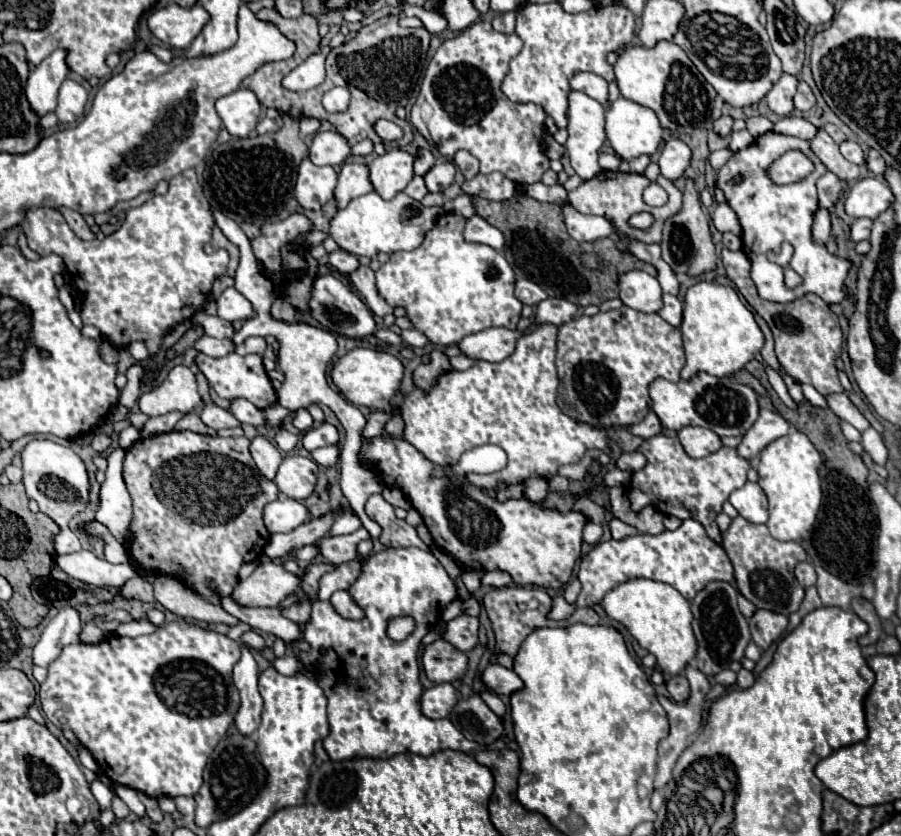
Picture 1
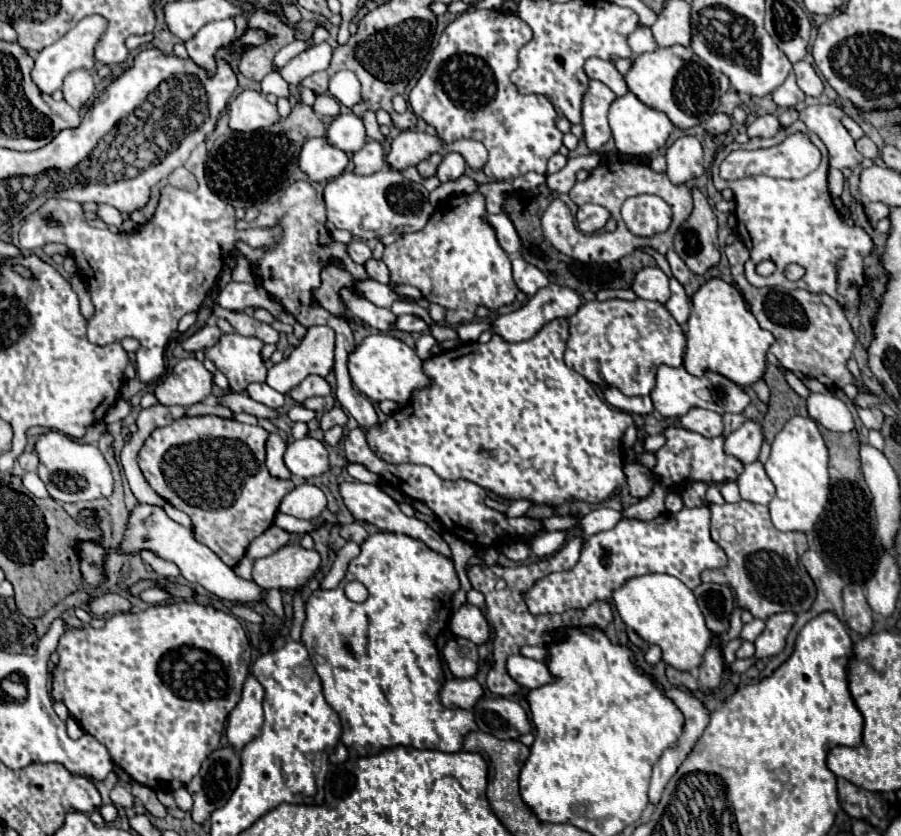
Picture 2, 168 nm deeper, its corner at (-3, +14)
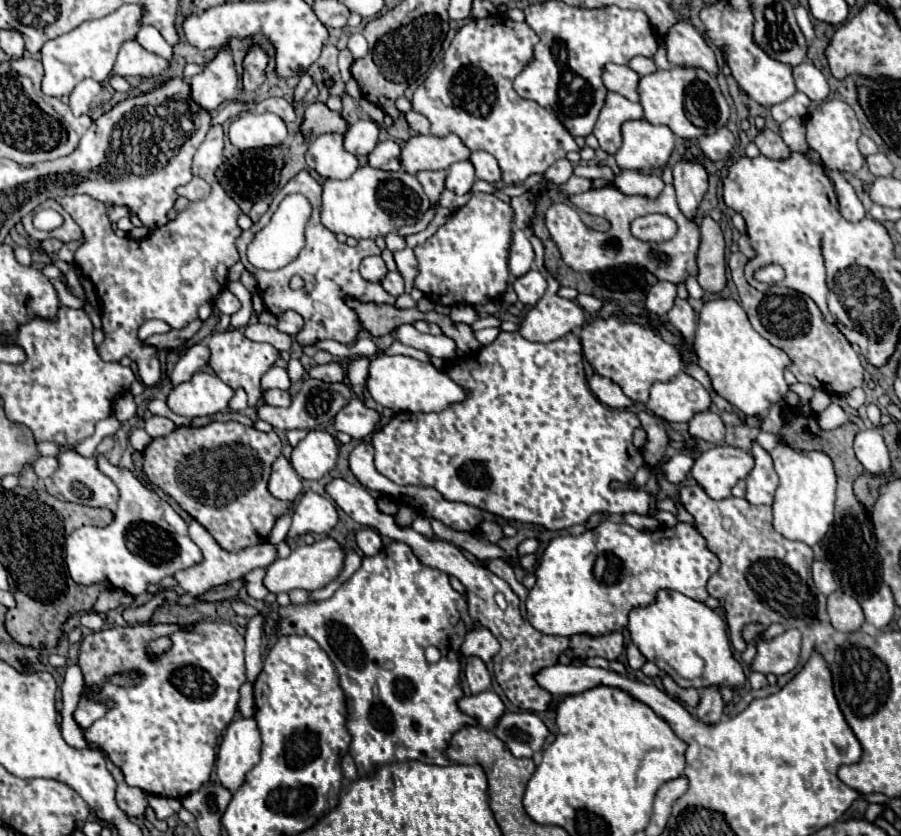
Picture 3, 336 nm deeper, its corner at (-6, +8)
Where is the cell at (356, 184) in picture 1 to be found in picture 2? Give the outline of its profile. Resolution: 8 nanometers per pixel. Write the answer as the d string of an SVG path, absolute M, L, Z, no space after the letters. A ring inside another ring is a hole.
M369 140L361 150L355 152L353 156L355 162L355 172L357 174L373 174L383 170L383 146L375 140Z

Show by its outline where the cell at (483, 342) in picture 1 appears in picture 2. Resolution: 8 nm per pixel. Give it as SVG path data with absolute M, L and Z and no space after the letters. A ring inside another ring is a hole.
M549 284L549 286L541 288L535 296L531 296L519 310L509 312L505 316L497 316L493 322L493 332L503 336L509 342L523 342L523 340L533 338L551 320L571 318L579 310L579 306L581 306L581 298L577 296L575 290L571 290L567 286L559 286L559 284Z

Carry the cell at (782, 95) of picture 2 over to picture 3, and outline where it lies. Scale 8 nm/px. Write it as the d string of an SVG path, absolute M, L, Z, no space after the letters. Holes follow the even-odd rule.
M796 92L796 94L790 96L788 100L772 106L772 118L774 118L776 122L784 122L784 120L788 120L788 118L792 118L792 116L794 116L794 118L804 118L804 116L808 114L810 104L812 104L812 100L810 100L806 94Z

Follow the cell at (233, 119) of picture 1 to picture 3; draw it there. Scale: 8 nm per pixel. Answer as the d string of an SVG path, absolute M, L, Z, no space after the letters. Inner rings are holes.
M246 112L230 124L228 136L236 148L248 150L248 148L276 146L286 140L288 130L286 130L284 120L276 114Z

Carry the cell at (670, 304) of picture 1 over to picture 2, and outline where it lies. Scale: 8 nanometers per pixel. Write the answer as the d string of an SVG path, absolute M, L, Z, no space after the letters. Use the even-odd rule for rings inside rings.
M671 278L671 298L667 300L665 308L685 328L687 318L689 318L689 298L687 298L683 286L675 278Z

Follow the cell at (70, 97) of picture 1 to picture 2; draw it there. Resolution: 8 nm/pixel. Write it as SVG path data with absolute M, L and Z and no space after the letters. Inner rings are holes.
M85 70L71 72L63 82L63 96L75 110L81 110L85 102L93 96L93 92L95 92L93 76Z

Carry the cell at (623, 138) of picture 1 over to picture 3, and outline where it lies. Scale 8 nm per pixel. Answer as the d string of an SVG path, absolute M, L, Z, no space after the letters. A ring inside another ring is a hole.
M644 118L628 120L622 124L622 148L616 152L616 162L622 170L660 170L672 150L674 134L668 126L656 126Z

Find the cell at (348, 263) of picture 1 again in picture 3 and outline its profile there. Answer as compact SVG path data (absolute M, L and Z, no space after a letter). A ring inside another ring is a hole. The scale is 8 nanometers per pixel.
M368 256L368 258L364 258L364 262L360 266L360 274L370 282L380 282L386 272L388 272L388 268L380 256Z

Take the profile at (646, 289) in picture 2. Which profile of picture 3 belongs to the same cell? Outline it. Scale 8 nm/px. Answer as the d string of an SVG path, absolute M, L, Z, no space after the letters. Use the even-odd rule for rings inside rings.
M656 282L646 296L646 308L650 312L666 316L674 304L674 298L676 298L676 286L672 282Z

